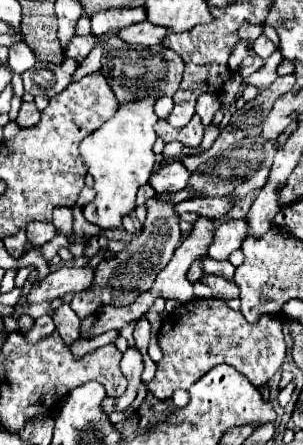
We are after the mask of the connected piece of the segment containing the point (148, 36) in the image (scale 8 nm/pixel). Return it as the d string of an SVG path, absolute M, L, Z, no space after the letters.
M148 20L144 22L138 22L138 24L132 24L124 30L120 30L120 38L128 44L142 44L142 46L156 46L156 44L162 44L164 36L168 36L170 32L166 28L160 28Z

